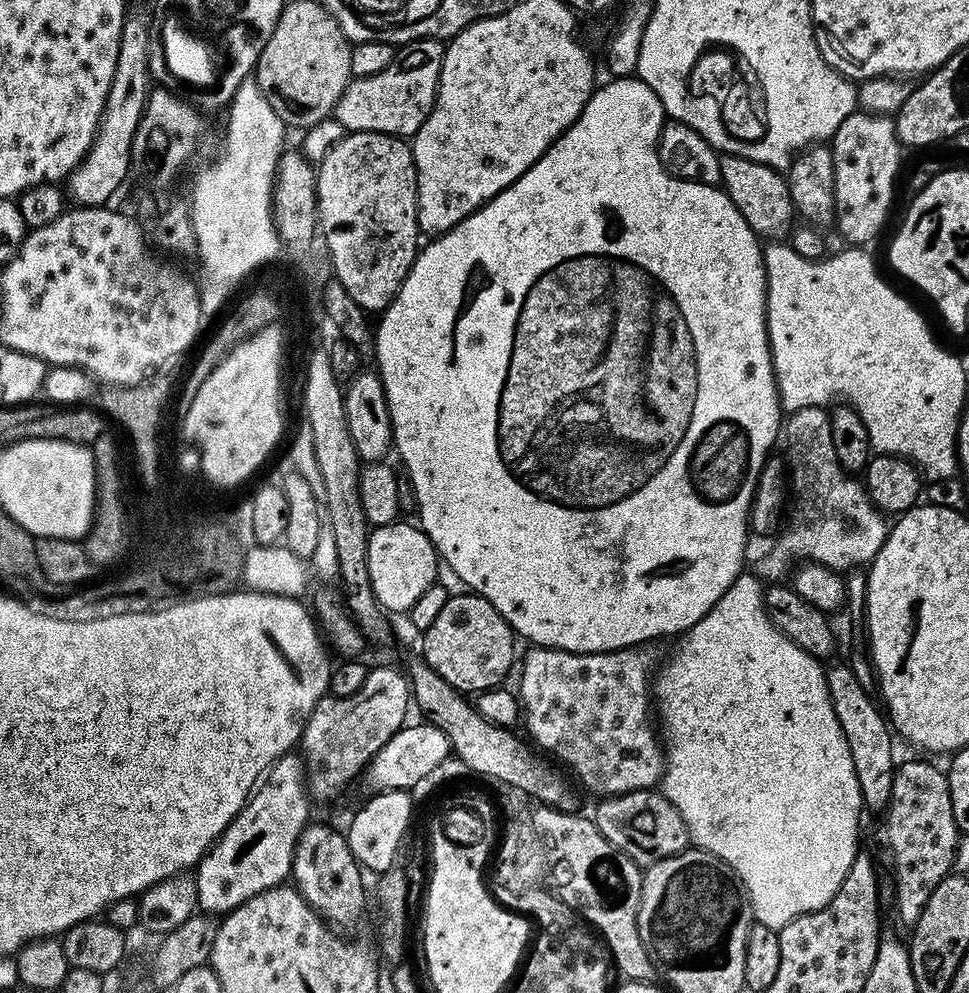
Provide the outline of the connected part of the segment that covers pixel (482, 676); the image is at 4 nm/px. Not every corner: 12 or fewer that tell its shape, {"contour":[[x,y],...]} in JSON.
{"contour":[[449,595],[422,655],[457,692],[505,683],[517,637],[486,598]]}

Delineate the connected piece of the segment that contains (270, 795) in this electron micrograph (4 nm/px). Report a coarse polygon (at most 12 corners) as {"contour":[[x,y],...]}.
{"contour":[[283,756],[196,865],[201,913],[291,877],[310,820]]}

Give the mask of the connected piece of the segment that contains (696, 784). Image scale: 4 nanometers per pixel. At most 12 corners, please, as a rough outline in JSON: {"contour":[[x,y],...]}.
{"contour":[[751,571],[650,692],[664,797],[757,924],[826,906],[866,799]]}

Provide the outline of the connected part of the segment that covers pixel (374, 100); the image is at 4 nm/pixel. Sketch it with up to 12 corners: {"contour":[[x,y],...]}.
{"contour":[[411,40],[336,103],[345,133],[415,136],[445,41]]}

